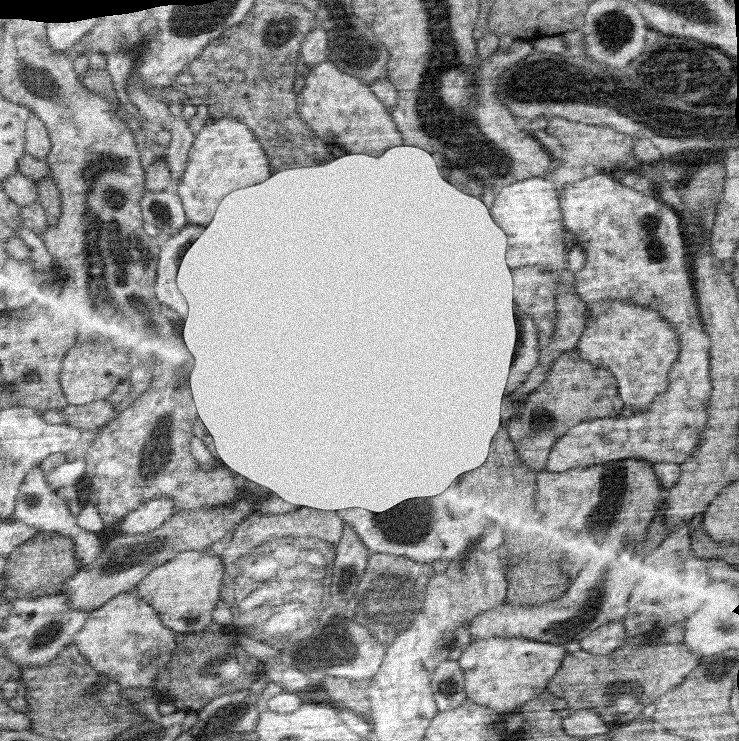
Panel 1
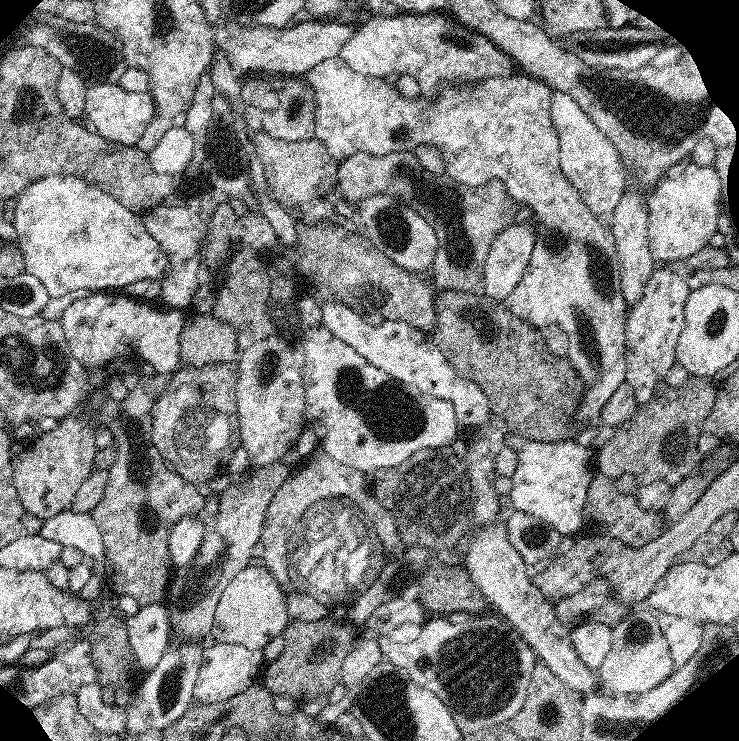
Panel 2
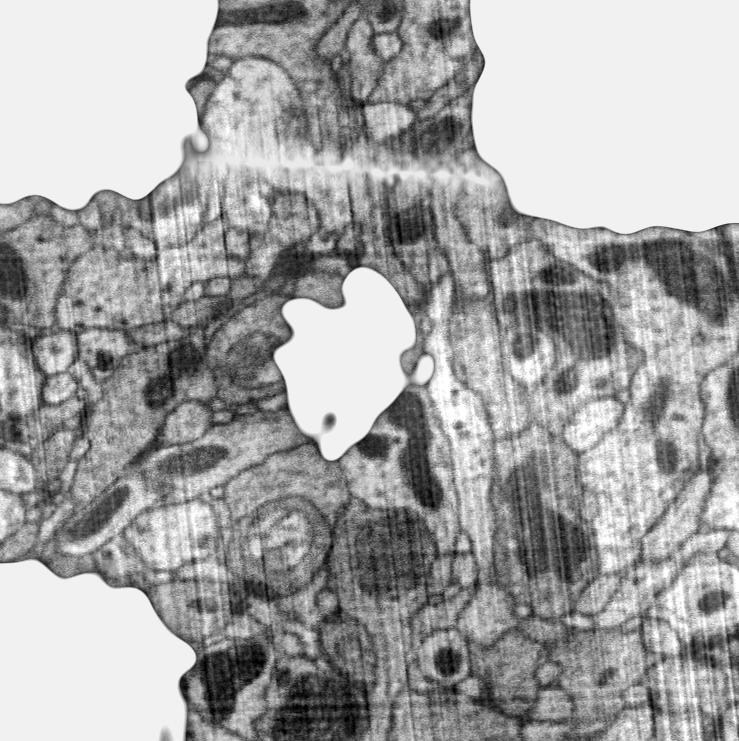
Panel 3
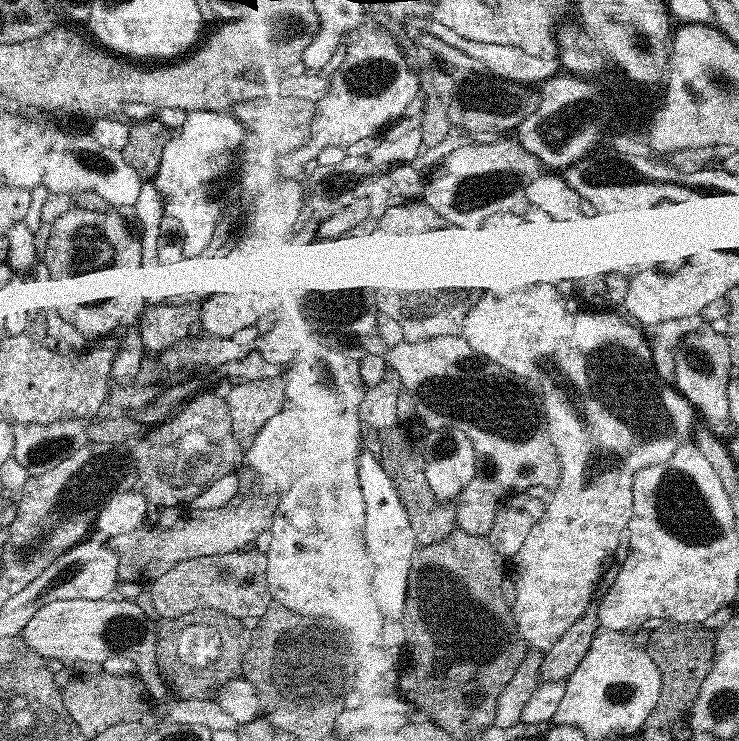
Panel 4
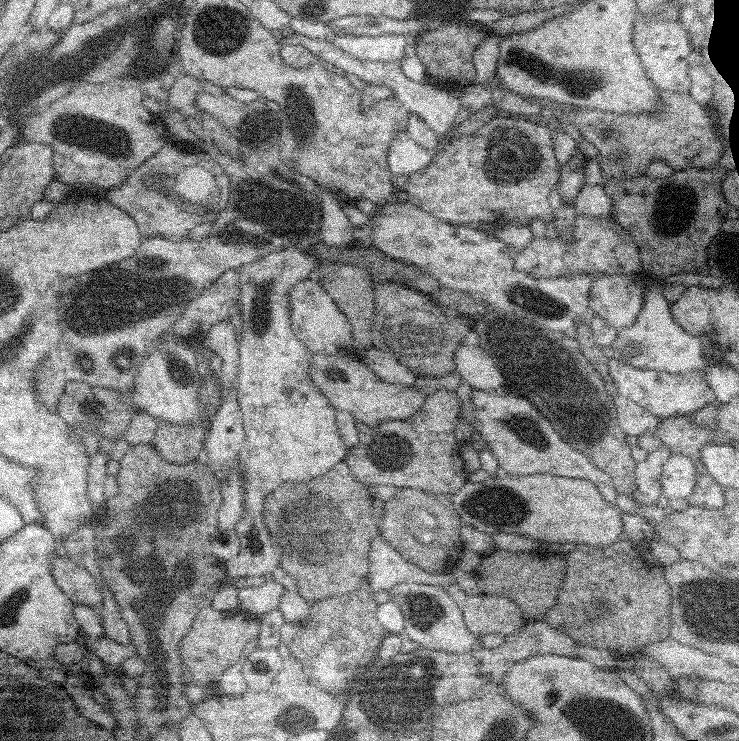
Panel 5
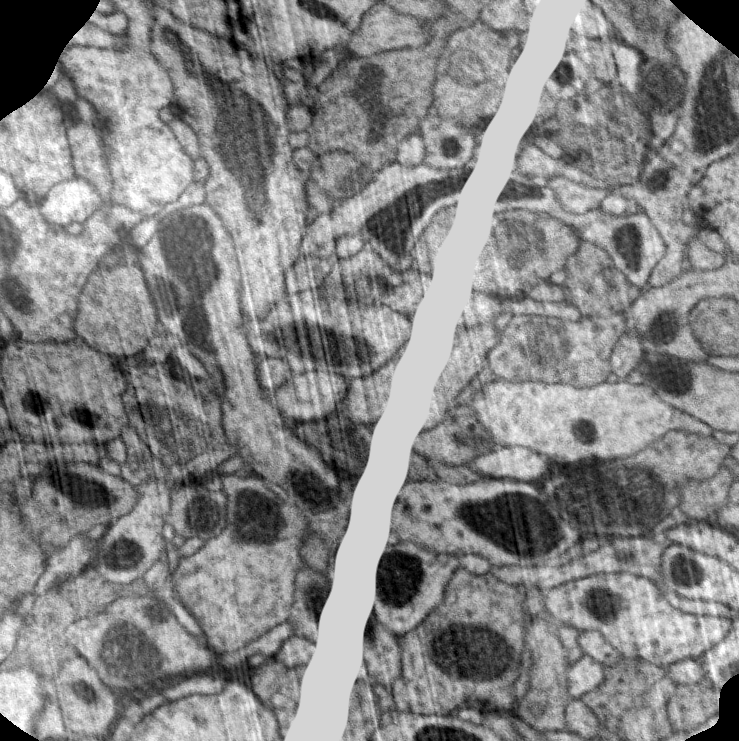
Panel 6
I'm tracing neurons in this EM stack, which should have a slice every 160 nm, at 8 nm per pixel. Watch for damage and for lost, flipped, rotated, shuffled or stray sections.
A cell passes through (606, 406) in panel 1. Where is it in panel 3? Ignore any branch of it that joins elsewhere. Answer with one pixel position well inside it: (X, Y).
(592, 362)

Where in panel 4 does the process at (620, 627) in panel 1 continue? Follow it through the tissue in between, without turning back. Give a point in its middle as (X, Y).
(524, 682)

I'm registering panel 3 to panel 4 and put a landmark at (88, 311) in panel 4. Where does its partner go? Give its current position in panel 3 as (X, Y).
(159, 224)

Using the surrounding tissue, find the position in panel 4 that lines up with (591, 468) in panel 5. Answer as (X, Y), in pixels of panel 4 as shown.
(24, 600)

